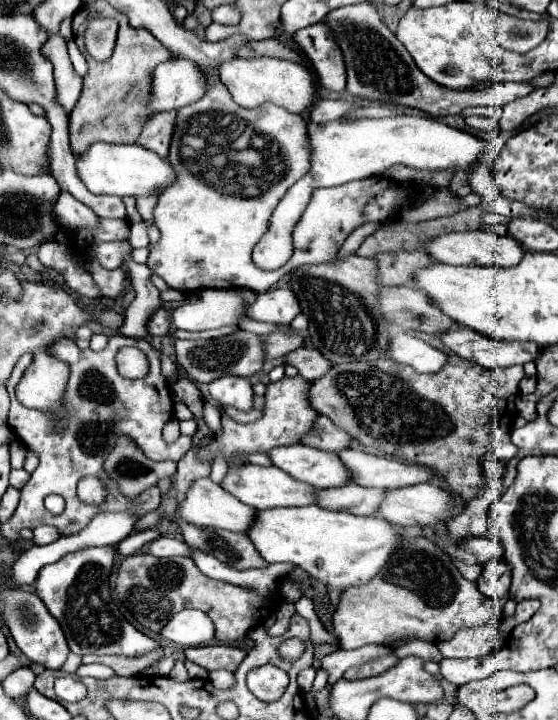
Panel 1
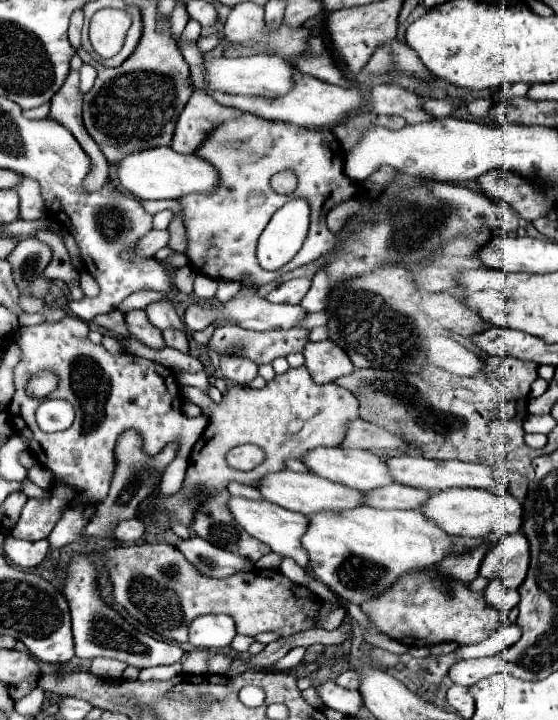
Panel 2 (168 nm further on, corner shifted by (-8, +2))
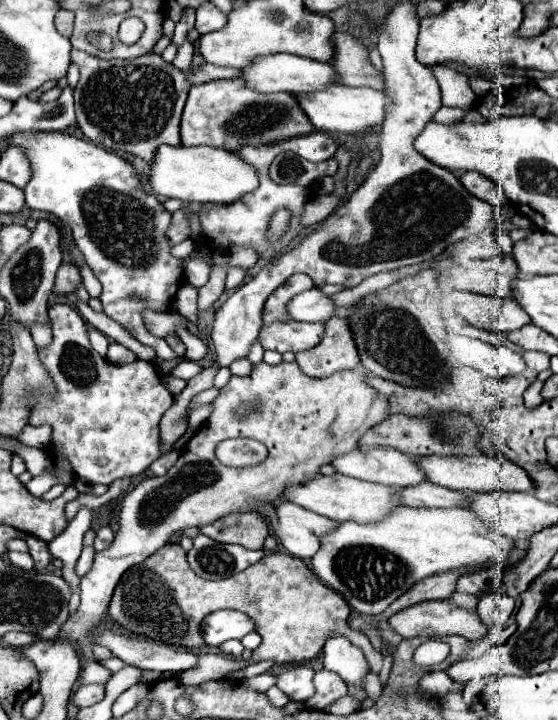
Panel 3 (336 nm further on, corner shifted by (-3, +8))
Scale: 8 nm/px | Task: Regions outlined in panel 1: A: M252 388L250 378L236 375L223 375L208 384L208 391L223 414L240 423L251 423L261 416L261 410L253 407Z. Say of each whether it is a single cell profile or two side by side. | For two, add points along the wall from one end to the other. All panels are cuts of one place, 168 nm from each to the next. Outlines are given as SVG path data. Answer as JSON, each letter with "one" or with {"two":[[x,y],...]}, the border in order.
{"A":{"two":[[221,406],[232,405],[236,409],[242,410],[253,408]]}}

